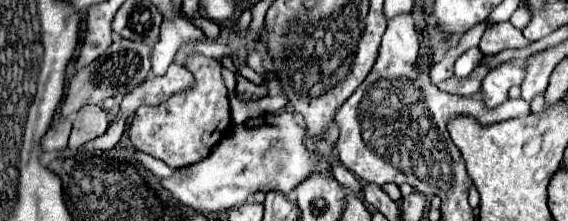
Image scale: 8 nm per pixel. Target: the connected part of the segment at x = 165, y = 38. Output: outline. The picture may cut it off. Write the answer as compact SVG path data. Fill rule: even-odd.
M164 21L160 27L160 39L152 49L152 73L164 75L168 65L174 61L176 51L188 41L206 41L206 35L184 21Z

